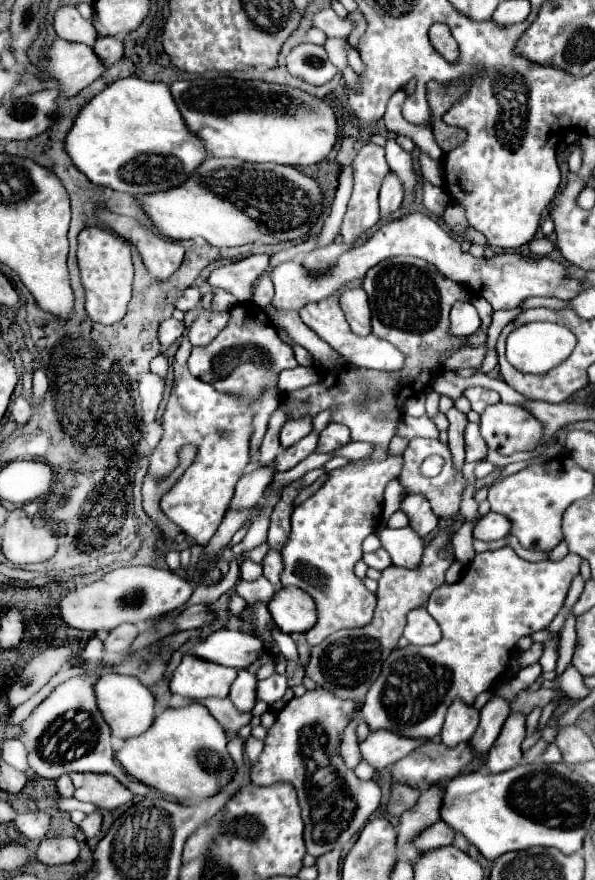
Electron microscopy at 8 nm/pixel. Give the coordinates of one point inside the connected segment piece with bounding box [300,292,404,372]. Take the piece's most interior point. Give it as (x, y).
(324, 317)

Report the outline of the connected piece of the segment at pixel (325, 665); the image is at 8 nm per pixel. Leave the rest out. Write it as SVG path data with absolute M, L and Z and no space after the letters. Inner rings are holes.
M440 532L432 544L426 546L422 562L418 568L398 568L398 566L390 566L382 572L382 578L378 580L378 606L374 610L374 618L370 624L362 626L362 628L354 628L354 630L340 630L328 636L328 640L320 642L318 646L312 648L312 656L310 662L304 670L304 678L314 680L320 688L336 694L342 700L356 700L356 712L354 718L350 720L350 724L346 726L344 732L344 740L340 746L340 754L344 756L344 762L348 764L348 768L356 768L358 762L362 760L360 756L360 740L356 736L356 726L360 722L360 708L364 704L364 696L368 692L368 688L374 684L374 680L378 678L380 670L382 670L382 662L384 658L390 656L390 652L396 648L404 626L406 626L406 614L410 610L416 610L420 606L424 606L430 598L430 594L444 584L444 574L450 568L450 564L454 562L452 556L448 558L440 558L438 550L444 546L450 546L450 536L452 532Z

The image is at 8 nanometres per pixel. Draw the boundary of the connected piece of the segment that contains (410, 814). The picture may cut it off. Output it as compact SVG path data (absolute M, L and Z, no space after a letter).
M430 786L420 794L416 806L402 814L396 838L398 850L402 850L404 844L410 844L420 832L424 832L426 828L440 820L440 816L436 816L436 808L440 808L440 792L436 792L436 788Z

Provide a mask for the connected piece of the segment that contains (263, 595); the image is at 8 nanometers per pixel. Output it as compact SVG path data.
M260 576L260 578L254 580L254 582L240 580L240 582L236 584L236 594L242 596L248 606L254 606L254 604L258 604L258 602L268 604L268 602L274 598L276 588L274 588L264 576Z

